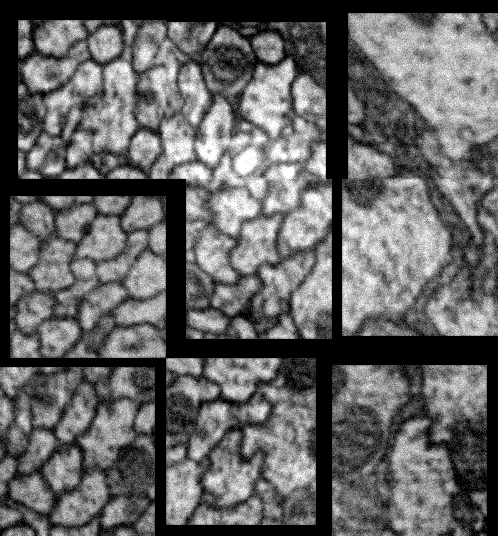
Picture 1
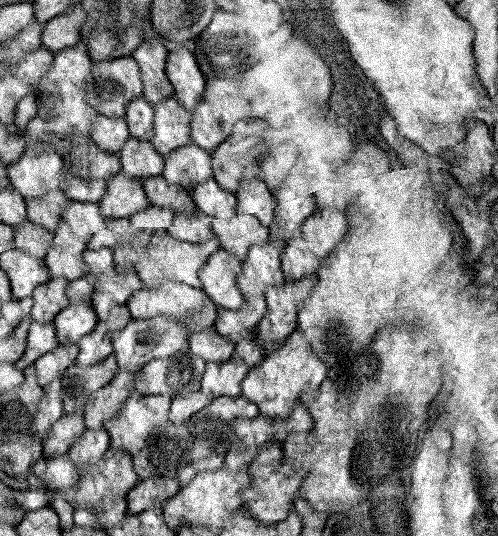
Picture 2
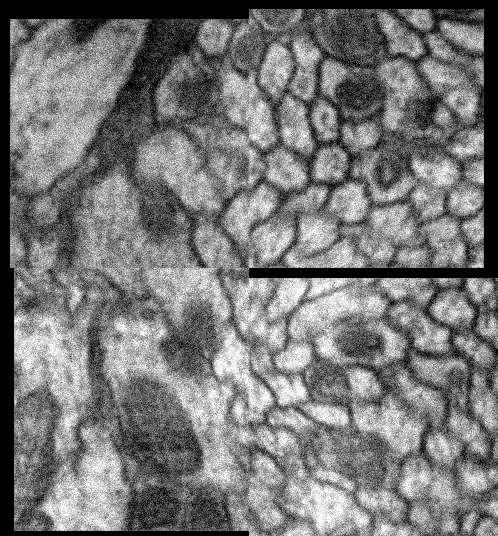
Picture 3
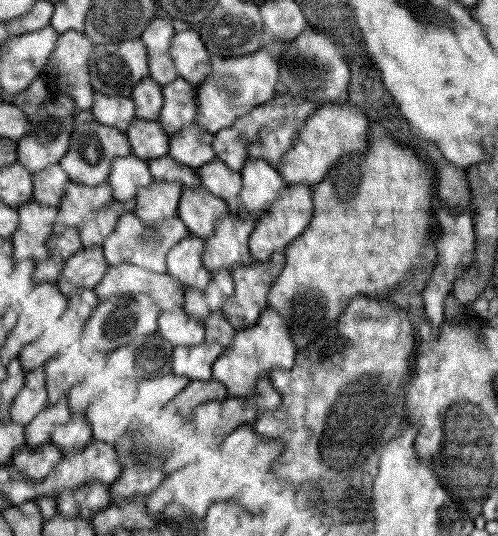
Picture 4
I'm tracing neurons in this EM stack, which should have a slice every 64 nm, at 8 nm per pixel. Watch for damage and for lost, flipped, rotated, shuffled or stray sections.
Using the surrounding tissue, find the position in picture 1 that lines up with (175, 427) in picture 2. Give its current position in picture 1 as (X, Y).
(145, 435)

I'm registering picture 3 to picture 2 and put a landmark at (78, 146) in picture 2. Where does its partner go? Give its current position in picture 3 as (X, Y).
(391, 151)

